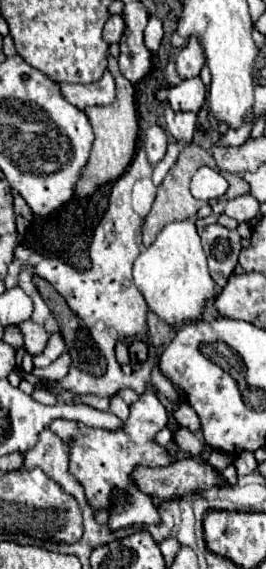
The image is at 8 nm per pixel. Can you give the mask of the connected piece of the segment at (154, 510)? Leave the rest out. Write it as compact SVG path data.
M146 391L142 397L130 405L130 417L118 431L88 427L78 421L54 419L50 431L70 445L70 475L84 487L88 505L98 511L108 511L108 531L120 531L130 525L160 525L160 505L158 501L140 491L132 483L132 473L136 467L166 467L176 459L156 443L156 433L168 425L168 411L156 393Z

